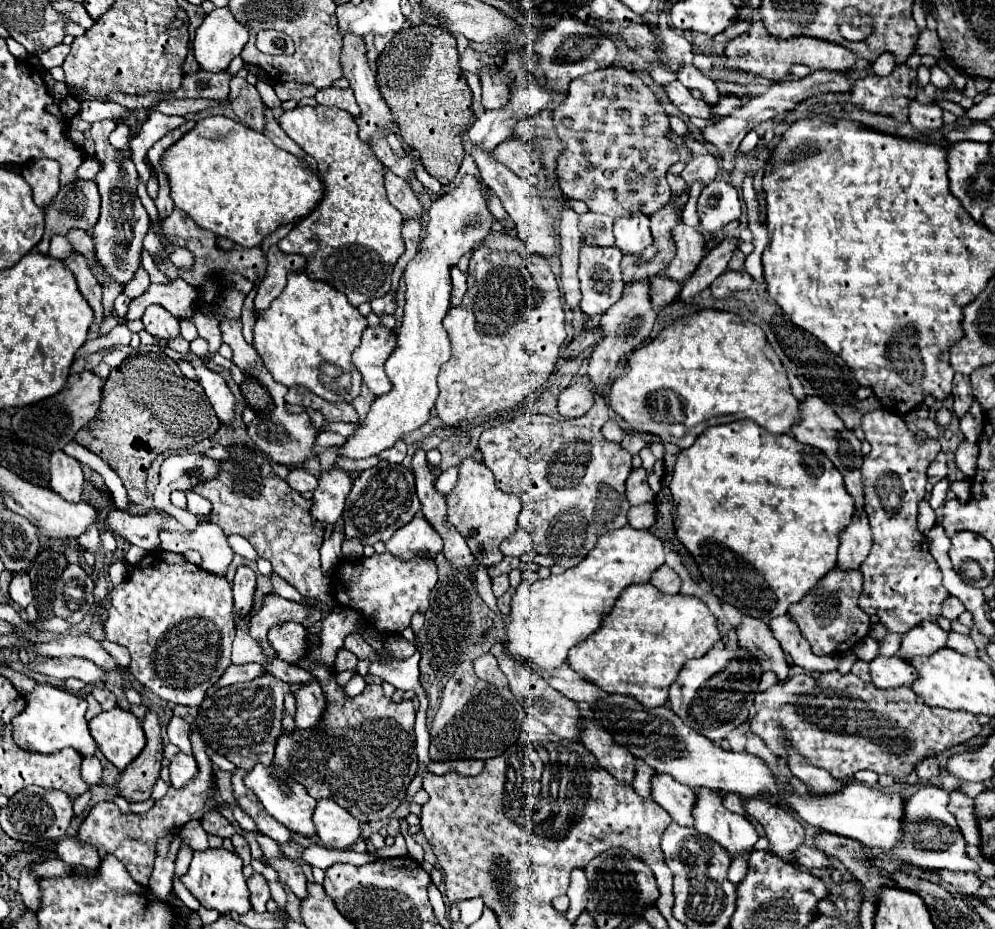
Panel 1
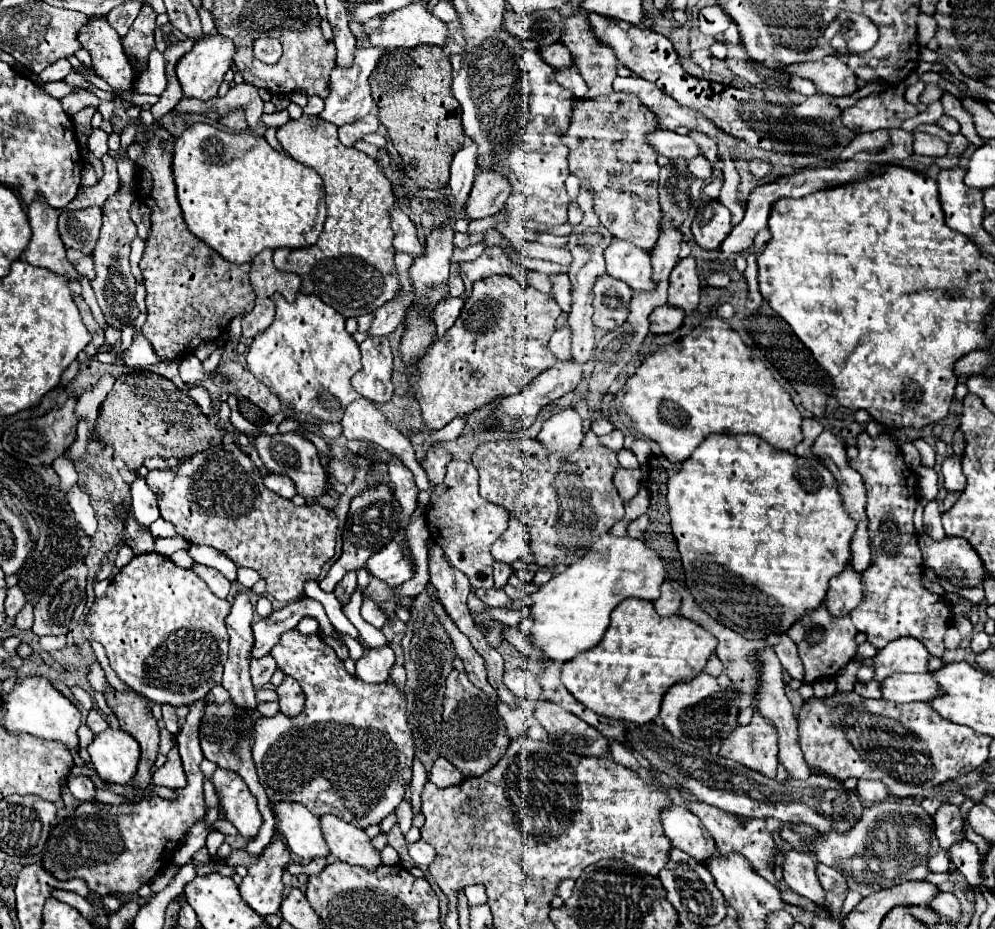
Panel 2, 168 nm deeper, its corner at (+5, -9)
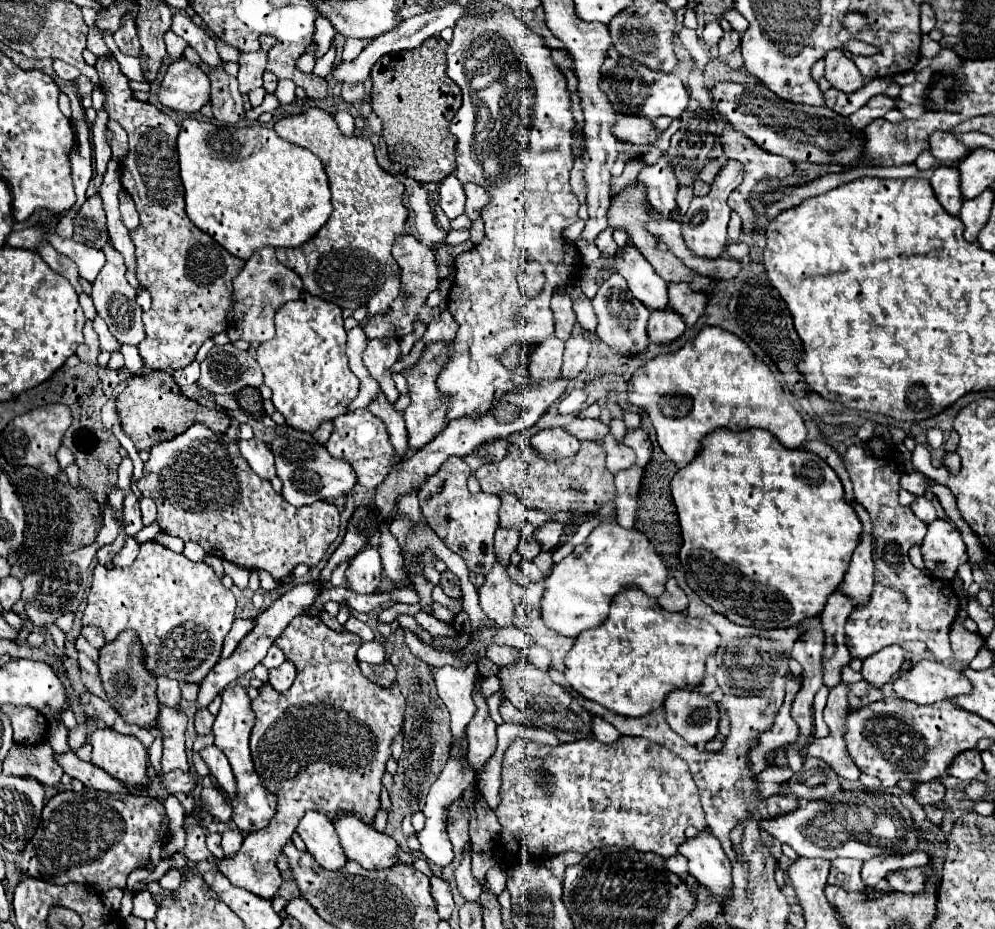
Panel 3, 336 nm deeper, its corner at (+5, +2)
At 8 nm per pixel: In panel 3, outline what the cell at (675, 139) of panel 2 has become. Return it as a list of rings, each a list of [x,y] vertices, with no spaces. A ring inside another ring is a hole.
[[[617,116],[613,134],[619,140],[633,144],[655,144],[661,132],[653,126],[653,120],[641,120],[641,116]]]

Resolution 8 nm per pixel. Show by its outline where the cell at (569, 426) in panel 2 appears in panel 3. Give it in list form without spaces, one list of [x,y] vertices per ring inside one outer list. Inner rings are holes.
[[[563,426],[539,430],[531,438],[531,446],[539,450],[545,458],[565,458],[577,454],[579,440],[573,434],[567,434]]]

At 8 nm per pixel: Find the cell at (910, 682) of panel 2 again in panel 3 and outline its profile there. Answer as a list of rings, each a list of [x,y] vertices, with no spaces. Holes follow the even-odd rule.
[[[921,660],[893,680],[893,692],[903,700],[935,704],[937,700],[969,694],[971,682],[957,668],[943,666],[937,660]]]

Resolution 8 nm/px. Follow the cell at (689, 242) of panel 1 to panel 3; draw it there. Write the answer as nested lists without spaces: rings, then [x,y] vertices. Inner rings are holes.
[[[687,282],[669,284],[669,308],[679,312],[687,326],[693,326],[705,310],[705,294],[691,288]]]

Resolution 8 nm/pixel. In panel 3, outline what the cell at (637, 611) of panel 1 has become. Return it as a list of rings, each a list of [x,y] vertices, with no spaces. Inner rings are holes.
[[[639,588],[619,592],[613,602],[607,620],[595,628],[585,630],[575,638],[573,648],[565,656],[565,680],[569,686],[587,700],[593,700],[607,710],[621,716],[645,716],[659,708],[665,696],[675,688],[695,688],[705,676],[705,660],[719,648],[721,636],[705,620],[689,618],[683,612],[665,612],[655,598],[645,596]]]

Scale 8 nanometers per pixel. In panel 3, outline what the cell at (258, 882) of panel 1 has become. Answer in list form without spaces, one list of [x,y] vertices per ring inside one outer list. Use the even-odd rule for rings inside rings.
[[[303,614],[297,616],[297,620],[291,620],[285,632],[275,640],[275,644],[283,650],[285,660],[293,662],[297,668],[293,686],[279,694],[266,682],[260,688],[259,696],[251,702],[255,712],[251,756],[265,788],[277,796],[277,812],[269,826],[247,834],[239,852],[233,858],[219,860],[217,868],[231,880],[231,884],[245,888],[259,898],[273,900],[273,896],[279,892],[281,872],[277,868],[277,858],[283,854],[283,846],[291,840],[295,826],[307,810],[317,810],[329,816],[353,814],[365,824],[373,824],[379,810],[379,794],[383,788],[381,778],[387,770],[387,760],[391,758],[391,744],[403,730],[405,698],[401,696],[401,690],[397,690],[397,684],[383,688],[363,676],[355,658],[357,640],[361,640],[357,634],[333,632],[321,622],[321,618]]]

